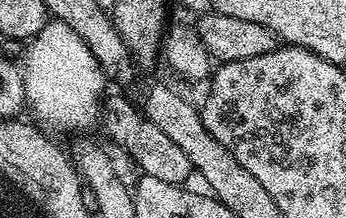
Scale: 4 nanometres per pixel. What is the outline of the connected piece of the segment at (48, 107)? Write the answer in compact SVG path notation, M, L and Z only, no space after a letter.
M49 19L29 46L28 68L23 78L27 107L38 116L37 121L62 132L78 132L96 124L106 75L79 33L63 21Z

